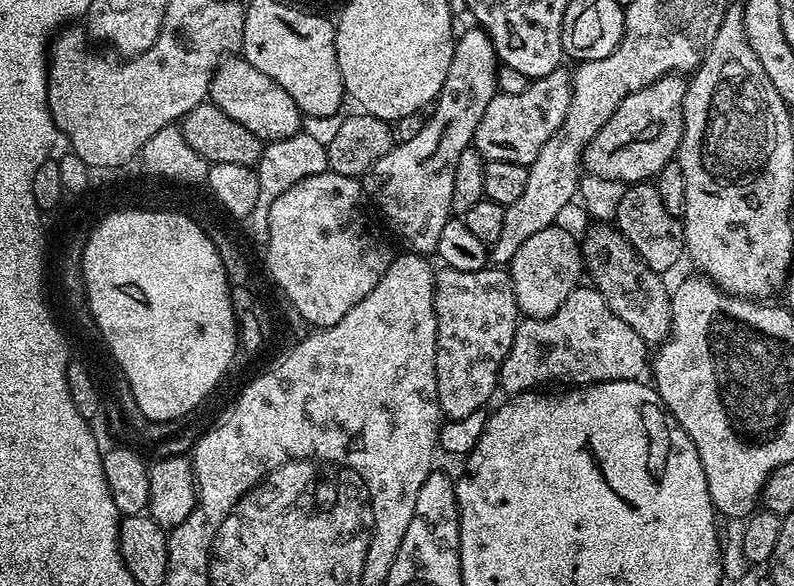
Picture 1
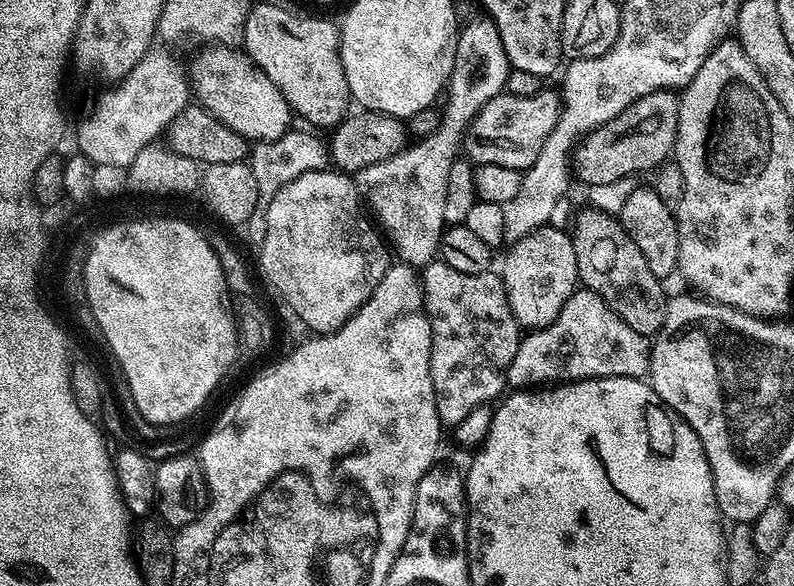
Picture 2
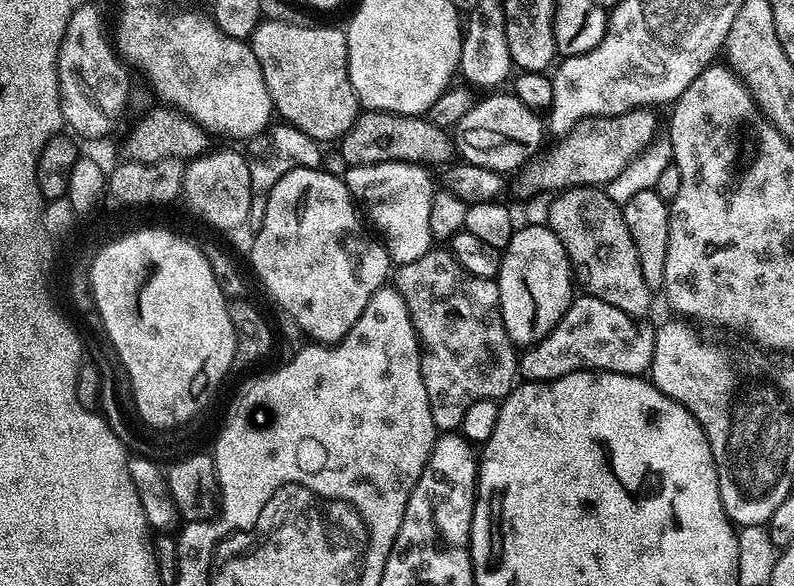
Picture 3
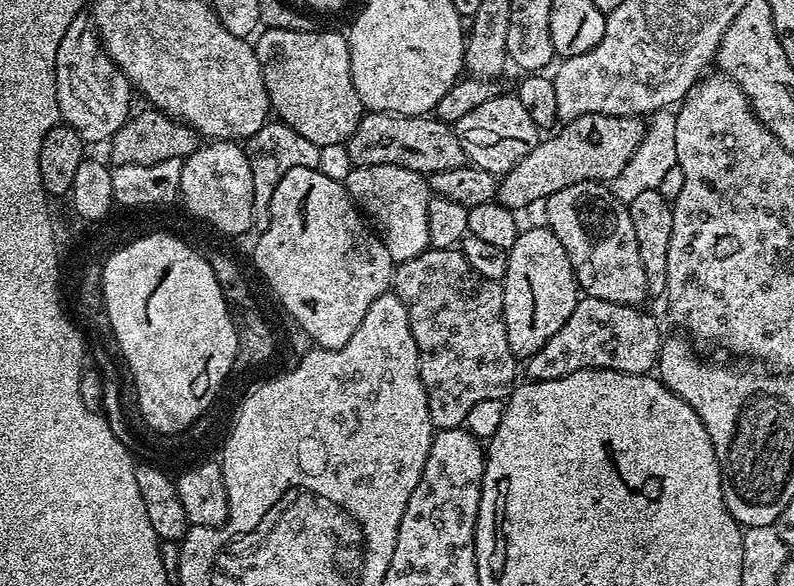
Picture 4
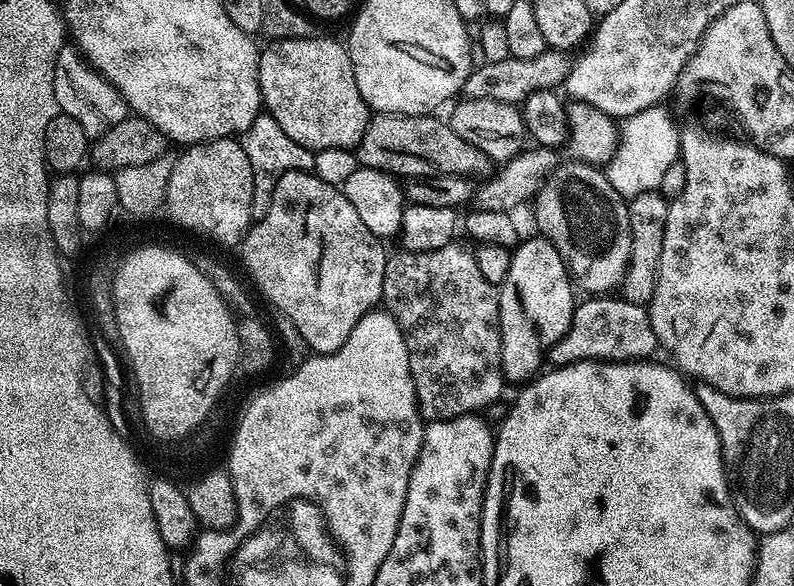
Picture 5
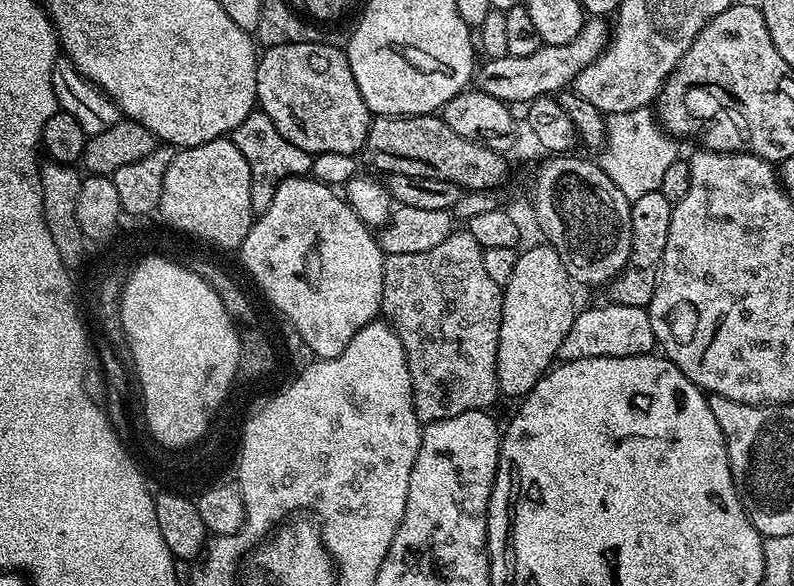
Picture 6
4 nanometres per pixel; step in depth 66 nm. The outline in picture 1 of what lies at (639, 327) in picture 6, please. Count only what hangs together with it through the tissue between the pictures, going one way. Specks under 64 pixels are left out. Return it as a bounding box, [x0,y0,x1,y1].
[499,286,650,394]

